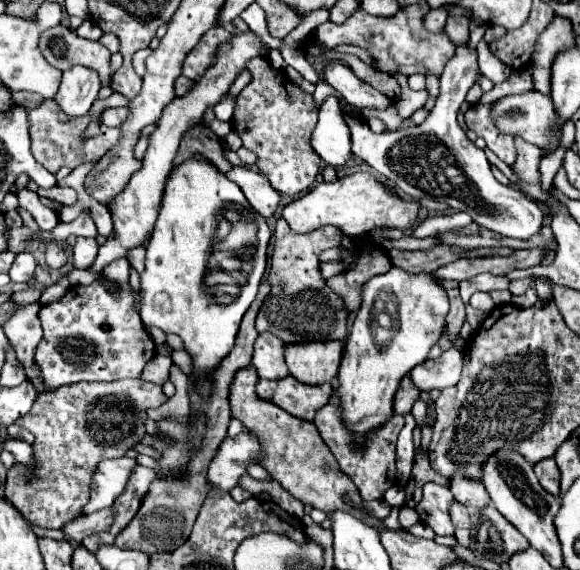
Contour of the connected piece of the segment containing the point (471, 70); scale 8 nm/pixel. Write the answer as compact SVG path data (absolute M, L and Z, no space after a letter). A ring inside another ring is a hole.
M462 45L444 67L440 75L440 95L436 97L436 103L422 125L404 125L402 129L376 135L366 123L358 121L358 117L344 115L352 131L352 153L372 165L396 189L412 199L426 197L442 201L456 211L466 211L478 225L490 231L514 239L530 239L538 235L544 225L544 213L540 205L520 193L520 189L500 185L490 171L484 151L466 137L456 121L458 109L464 103L468 89L474 85L476 75L476 51L470 51L468 45Z

